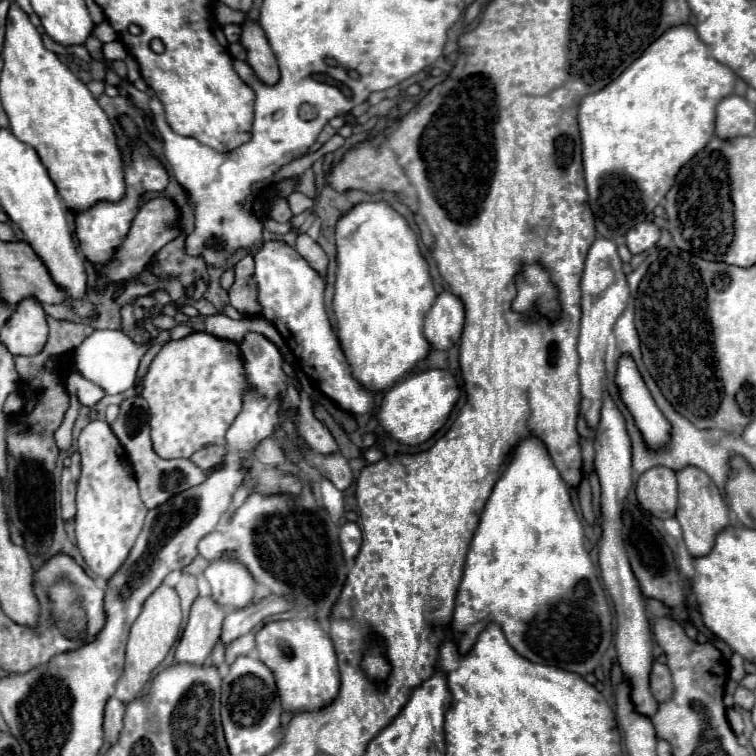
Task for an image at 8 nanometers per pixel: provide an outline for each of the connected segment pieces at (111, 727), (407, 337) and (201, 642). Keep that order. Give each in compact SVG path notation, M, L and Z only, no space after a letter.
M111 696L105 704L105 720L103 720L105 742L109 742L109 744L117 742L119 732L123 728L123 712L125 712L125 704L119 702L115 696Z
M385 200L359 202L345 212L335 226L337 244L337 280L333 310L337 316L337 338L343 354L351 364L353 376L369 390L387 390L419 360L427 358L431 346L423 336L423 316L435 302L435 288L429 274L429 264L419 250L417 234L407 220L393 210Z
M197 596L189 612L187 626L177 644L175 660L187 664L207 662L215 642L219 640L225 616L225 608L219 608L211 596Z

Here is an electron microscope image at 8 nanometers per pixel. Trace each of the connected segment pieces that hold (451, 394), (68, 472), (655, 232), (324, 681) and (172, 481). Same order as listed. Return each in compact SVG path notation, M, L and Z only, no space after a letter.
M439 368L425 370L421 374L413 374L401 382L397 382L383 398L379 422L381 426L399 442L415 446L429 440L449 418L455 402L459 400L459 386L457 378Z
M79 452L71 454L71 466L63 470L61 478L61 508L63 508L63 520L75 518L75 492L77 492L77 480L81 476L81 456Z
M641 222L635 228L631 228L631 232L627 232L625 238L631 254L641 254L655 246L655 242L659 240L659 228L653 222Z
M317 618L269 622L257 632L259 660L275 674L281 706L291 712L325 708L339 692L339 668L335 646Z
M137 394L131 398L125 398L121 402L121 414L117 418L117 422L113 424L113 432L119 438L121 446L125 448L133 470L135 470L135 478L141 490L141 500L143 504L151 510L157 508L159 504L165 504L167 500L171 500L171 496L193 488L195 484L201 484L203 480L207 480L207 472L203 472L197 464L191 464L191 460L163 460L159 458L153 448L151 448L151 440L149 440L149 408L147 402Z

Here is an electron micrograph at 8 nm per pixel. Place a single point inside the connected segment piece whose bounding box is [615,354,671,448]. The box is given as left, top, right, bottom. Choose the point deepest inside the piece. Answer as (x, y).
(635, 395)

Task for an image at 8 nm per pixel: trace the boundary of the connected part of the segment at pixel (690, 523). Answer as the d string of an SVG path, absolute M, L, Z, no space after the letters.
M687 466L677 474L679 484L679 506L677 506L677 520L683 528L683 542L687 538L687 550L695 556L707 556L711 552L711 544L715 544L715 536L729 526L729 512L727 506L713 484L713 480L699 468Z

